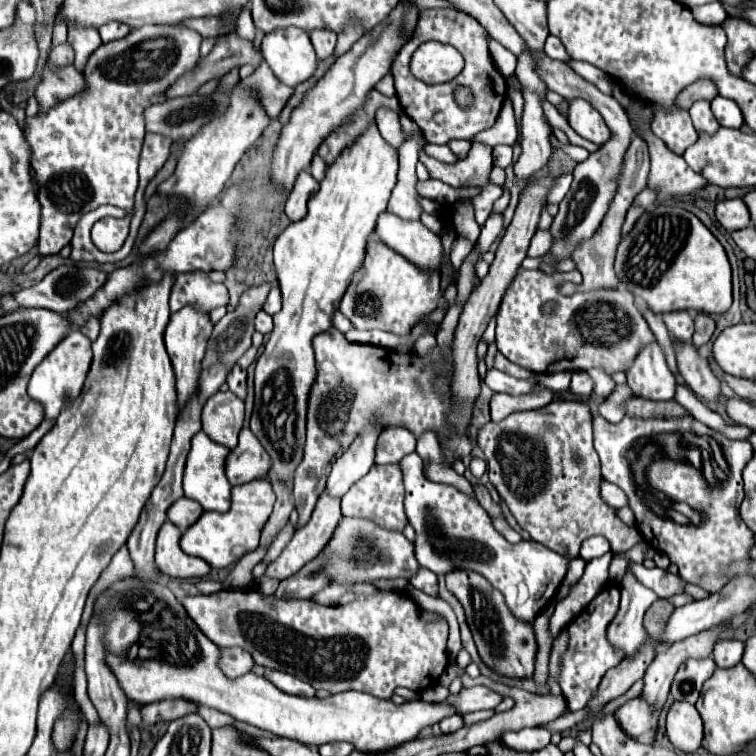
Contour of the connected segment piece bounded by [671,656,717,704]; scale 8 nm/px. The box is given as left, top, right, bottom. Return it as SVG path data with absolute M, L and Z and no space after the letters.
M707 656L707 658L689 658L685 664L681 664L673 686L671 686L671 696L675 700L685 700L695 704L701 692L701 686L707 678L711 678L711 674L715 672L715 662Z

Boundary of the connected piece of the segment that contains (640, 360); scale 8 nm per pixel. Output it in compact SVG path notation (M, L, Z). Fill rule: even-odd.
M659 342L645 344L627 372L633 394L649 400L673 400L675 376L671 374Z

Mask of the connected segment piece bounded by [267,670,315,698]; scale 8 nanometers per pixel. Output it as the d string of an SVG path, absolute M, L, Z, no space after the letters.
M271 670L267 674L267 678L269 678L269 682L273 682L283 692L289 692L289 694L295 694L295 696L305 696L305 698L313 698L315 696L315 690L311 688L311 684L307 684L303 680L297 680L295 676L289 676L287 672Z

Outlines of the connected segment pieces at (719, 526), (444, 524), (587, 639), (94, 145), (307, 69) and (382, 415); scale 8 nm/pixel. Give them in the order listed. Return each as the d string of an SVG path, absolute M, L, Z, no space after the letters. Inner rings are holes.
M691 414L681 418L663 418L655 416L653 420L639 420L637 416L625 416L619 424L607 422L603 416L593 420L593 438L595 450L601 458L601 472L607 482L617 484L629 498L629 508L635 514L637 530L643 540L663 554L669 556L679 568L679 576L707 592L719 592L729 580L739 576L727 576L725 568L735 562L751 560L751 548L755 546L755 534L739 516L739 506L743 502L743 480L741 472L753 448L747 440L727 440L719 432L711 430L703 422L695 420ZM675 504L687 504L693 512L699 514L699 522L677 524L671 518Z
M417 452L405 456L401 462L405 482L405 514L415 528L415 558L421 566L435 574L449 574L451 570L471 570L485 576L493 588L503 596L511 612L525 622L533 622L545 610L561 586L569 558L551 552L539 542L507 542L491 524L489 514L481 504L457 490L451 484L437 484L423 476L423 462Z
M607 582L607 586L591 600L591 604L579 616L575 616L569 624L571 640L569 640L569 650L565 652L561 660L563 672L559 678L559 686L567 700L567 708L571 712L585 708L593 690L599 686L601 678L605 676L605 672L615 668L621 662L621 654L615 648L611 648L605 638L605 630L609 622L613 620L617 608L619 608L619 584Z
M141 26L129 32L125 38L103 44L97 48L97 52L93 52L83 74L87 80L87 90L83 94L57 104L43 116L27 118L25 138L33 150L31 166L39 184L41 256L59 254L59 250L69 244L73 228L85 212L91 212L103 204L113 204L125 208L127 212L133 210L133 196L139 182L137 166L145 136L143 110L151 104L163 102L161 94L167 90L167 86L197 64L201 40L201 34L185 26Z
M275 28L265 34L261 52L273 74L287 86L305 82L317 66L309 34L299 28Z
M331 330L331 332L323 332L323 334L313 338L313 350L315 350L315 362L317 362L317 380L315 380L313 390L309 394L307 444L305 444L303 460L297 466L295 486L293 486L295 506L297 506L297 512L299 512L297 528L307 524L307 520L311 518L315 502L317 502L317 498L321 496L321 492L325 488L329 468L331 468L331 462L335 460L335 456L341 454L345 448L349 448L349 444L361 432L365 432L365 428L379 428L383 432L389 426L403 426L403 428L411 430L415 434L415 438L419 438L423 432L431 430L431 432L435 432L439 442L451 454L455 454L457 458L463 460L463 458L471 456L473 440L469 436L469 428L467 428L467 432L455 432L455 428L449 420L449 416L455 410L453 394L451 394L451 386L453 386L453 348L451 348L451 354L445 356L441 346L437 344L425 356L417 356L417 354L411 354L411 352L397 352L397 350L387 350L387 348L379 348L379 346L371 346L371 344L355 344L355 342L345 340L345 336L341 332ZM441 374L445 374L447 392L439 392L439 388L435 386L435 380Z

